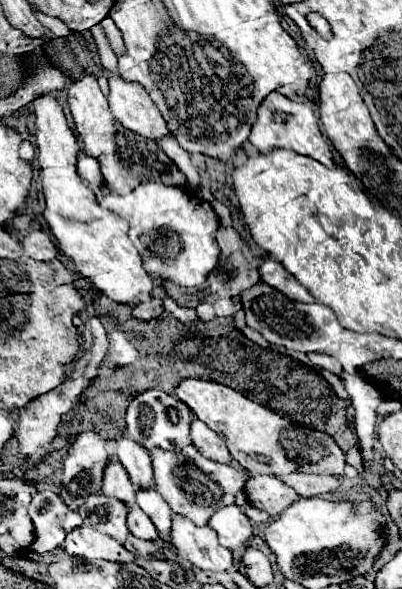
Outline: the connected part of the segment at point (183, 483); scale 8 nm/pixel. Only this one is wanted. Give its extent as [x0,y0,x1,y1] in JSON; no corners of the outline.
[150,443,246,525]

